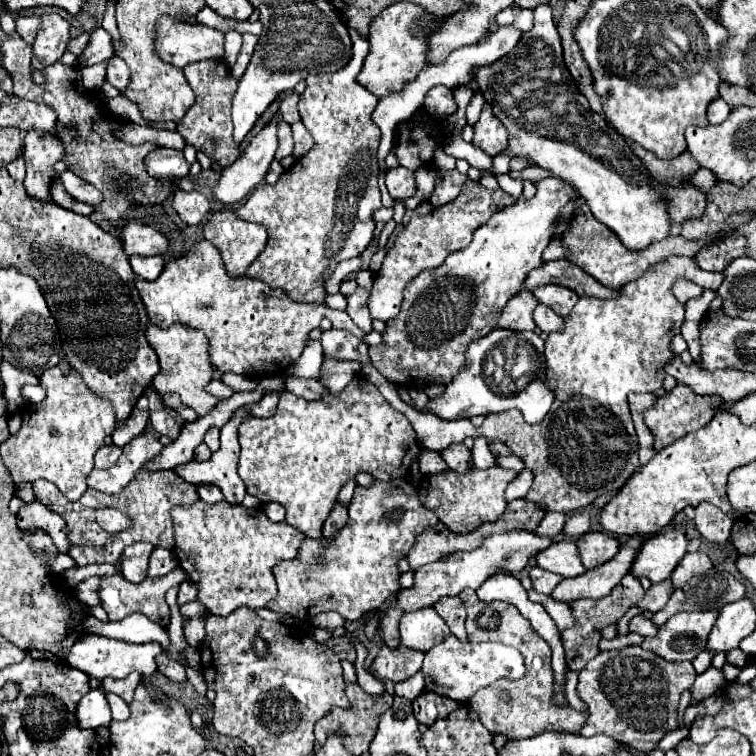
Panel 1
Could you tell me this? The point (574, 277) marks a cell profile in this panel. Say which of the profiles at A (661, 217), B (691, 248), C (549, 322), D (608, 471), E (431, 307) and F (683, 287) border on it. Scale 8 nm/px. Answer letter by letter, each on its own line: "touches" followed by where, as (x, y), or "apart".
A: apart
B: touches (590, 275)
C: apart
D: touches (601, 298)
E: touches (529, 272)
F: apart

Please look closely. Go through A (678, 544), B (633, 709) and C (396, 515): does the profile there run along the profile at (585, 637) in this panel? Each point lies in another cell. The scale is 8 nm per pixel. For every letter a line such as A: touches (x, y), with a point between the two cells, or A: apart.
A: touches (633, 575)
B: touches (588, 662)
C: apart

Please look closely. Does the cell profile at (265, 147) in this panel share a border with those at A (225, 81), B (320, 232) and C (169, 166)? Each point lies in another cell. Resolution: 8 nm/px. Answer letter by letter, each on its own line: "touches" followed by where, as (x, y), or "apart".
A: touches (233, 162)
B: touches (248, 195)
C: apart

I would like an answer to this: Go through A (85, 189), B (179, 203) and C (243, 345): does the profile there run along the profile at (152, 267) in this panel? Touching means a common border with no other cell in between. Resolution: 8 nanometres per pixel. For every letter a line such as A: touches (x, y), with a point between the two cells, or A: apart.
A: apart
B: apart
C: touches (155, 278)

